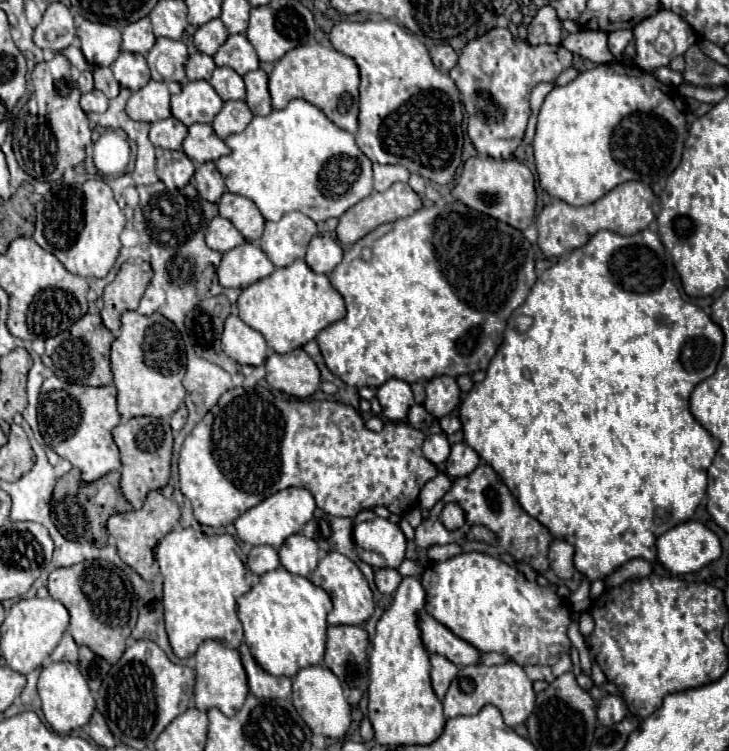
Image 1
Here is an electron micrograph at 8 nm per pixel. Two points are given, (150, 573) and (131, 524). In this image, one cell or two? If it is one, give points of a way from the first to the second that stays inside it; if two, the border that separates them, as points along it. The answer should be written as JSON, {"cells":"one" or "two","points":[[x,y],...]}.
{"cells":"one","points":[[141,548]]}

